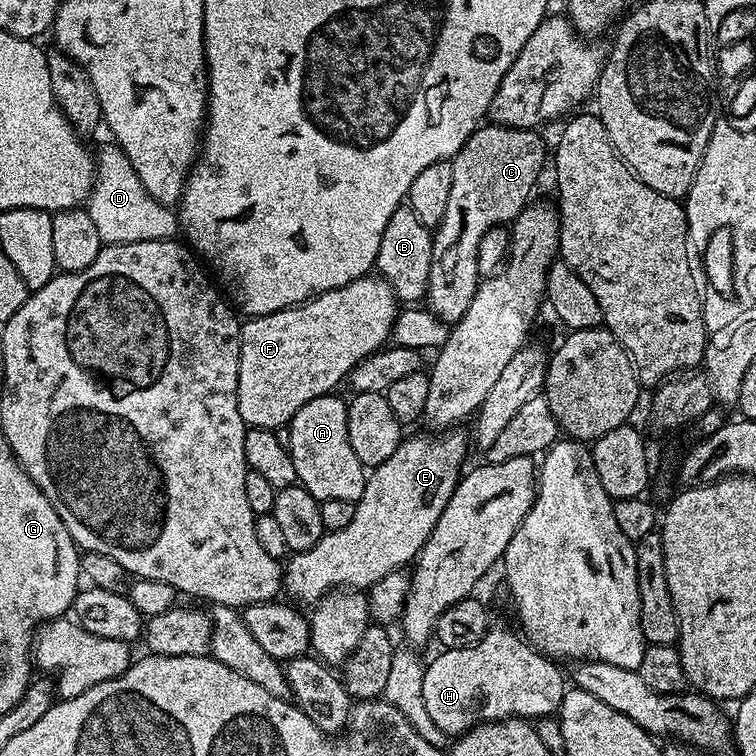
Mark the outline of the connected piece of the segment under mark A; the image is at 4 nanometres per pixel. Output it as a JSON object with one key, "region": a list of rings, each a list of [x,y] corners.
{"region":[[[329,394],[326,396],[319,396],[310,402],[306,402],[306,406],[302,406],[298,410],[298,414],[294,414],[294,418],[289,422],[287,428],[290,432],[290,444],[288,446],[288,453],[294,458],[294,470],[296,471],[296,479],[299,487],[308,491],[316,500],[329,500],[330,498],[339,498],[341,502],[350,502],[355,504],[357,500],[362,498],[362,490],[364,489],[364,482],[366,479],[366,469],[362,462],[358,462],[358,454],[354,454],[353,448],[350,446],[350,430],[348,429],[348,405],[342,399],[339,400],[339,395]]]}

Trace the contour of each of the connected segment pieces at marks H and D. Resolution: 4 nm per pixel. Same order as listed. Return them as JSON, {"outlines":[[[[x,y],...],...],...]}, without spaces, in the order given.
{"outlines":[[[[492,626],[482,642],[469,648],[443,649],[441,656],[427,661],[422,698],[438,730],[450,738],[459,738],[481,722],[539,718],[553,715],[559,709],[566,691],[566,676],[560,673],[561,665],[536,651],[516,632]]],[[[108,142],[101,152],[95,153],[96,185],[86,201],[86,211],[98,229],[104,244],[129,244],[143,240],[170,240],[178,232],[178,216],[169,205],[150,198],[142,178],[130,166],[130,158],[119,144]]]]}

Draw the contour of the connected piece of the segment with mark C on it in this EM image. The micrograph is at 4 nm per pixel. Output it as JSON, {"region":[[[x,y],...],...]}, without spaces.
{"region":[[[488,122],[470,134],[460,153],[451,159],[454,179],[450,185],[450,198],[446,202],[446,214],[442,214],[442,222],[432,232],[430,282],[426,297],[428,311],[449,326],[460,320],[462,314],[466,314],[470,302],[474,302],[476,287],[482,279],[478,270],[478,248],[482,236],[496,225],[511,225],[516,215],[529,207],[533,199],[532,191],[544,168],[544,140],[540,134],[530,128],[511,128]]]}

